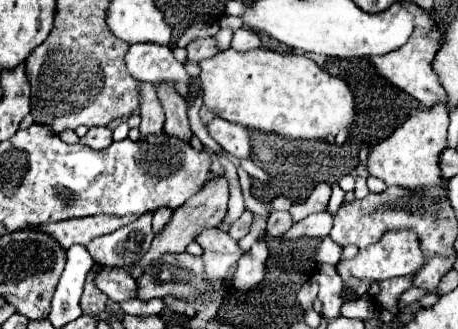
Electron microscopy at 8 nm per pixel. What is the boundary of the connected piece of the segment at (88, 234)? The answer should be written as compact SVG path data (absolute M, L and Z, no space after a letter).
M87 216L87 218L75 218L75 220L63 220L59 224L43 224L35 230L47 232L49 236L55 236L63 248L69 248L71 244L87 244L87 240L93 240L97 236L103 236L107 232L113 232L125 224L131 224L137 216Z

